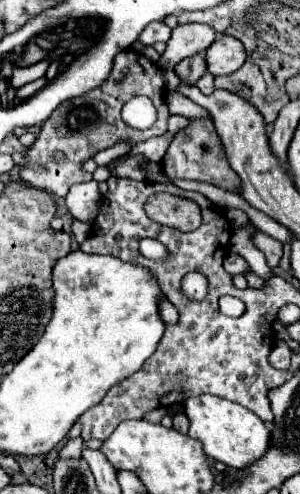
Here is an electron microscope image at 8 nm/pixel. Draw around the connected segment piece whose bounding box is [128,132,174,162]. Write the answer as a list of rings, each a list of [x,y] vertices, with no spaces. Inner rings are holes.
[[[170,132],[156,136],[156,138],[148,138],[148,142],[140,142],[136,148],[132,148],[128,156],[144,154],[150,162],[162,162],[162,156],[166,154],[172,138],[174,138],[174,134],[170,134]]]

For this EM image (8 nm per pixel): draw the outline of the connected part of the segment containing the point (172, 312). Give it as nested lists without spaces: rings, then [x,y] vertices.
[[[164,298],[164,304],[160,304],[160,316],[164,318],[166,324],[176,324],[178,322],[178,310],[166,298]]]

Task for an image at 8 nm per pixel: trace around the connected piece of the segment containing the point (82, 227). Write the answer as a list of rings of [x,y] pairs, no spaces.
[[[74,218],[72,219],[71,229],[79,244],[84,242],[92,234],[92,225],[90,223],[80,222]]]

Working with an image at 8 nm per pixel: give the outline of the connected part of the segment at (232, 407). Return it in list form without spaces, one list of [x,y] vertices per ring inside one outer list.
[[[202,394],[186,400],[186,416],[190,420],[188,434],[192,438],[198,438],[204,444],[204,452],[210,458],[224,462],[230,468],[242,470],[252,462],[260,460],[262,454],[266,454],[270,448],[268,426],[256,414],[252,414],[248,408],[240,404],[234,404],[210,394]]]

